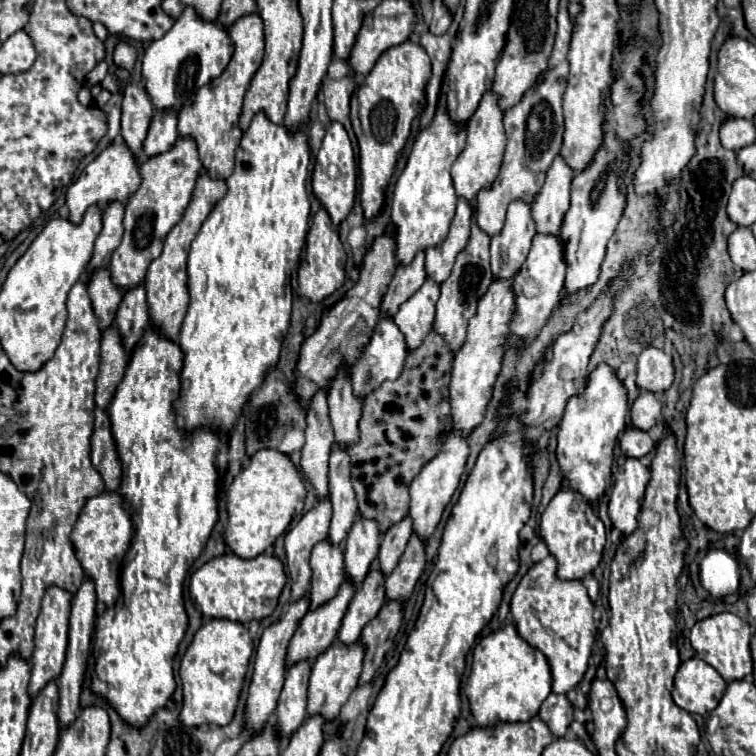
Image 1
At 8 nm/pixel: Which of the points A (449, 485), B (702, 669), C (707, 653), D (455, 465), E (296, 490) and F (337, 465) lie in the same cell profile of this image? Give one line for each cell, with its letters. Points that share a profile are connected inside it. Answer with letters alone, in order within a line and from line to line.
A D
B
C
E
F

